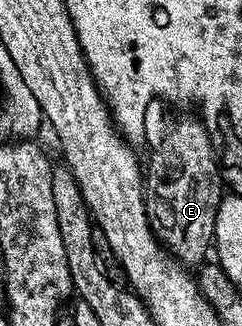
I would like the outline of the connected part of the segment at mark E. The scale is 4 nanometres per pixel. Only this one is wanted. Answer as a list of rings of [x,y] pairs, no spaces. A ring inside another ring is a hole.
[[[154,108],[151,113],[151,136],[148,138],[148,148],[153,148],[153,154],[149,157],[149,165],[147,161],[147,189],[151,196],[148,198],[148,208],[151,210],[152,226],[156,232],[158,240],[162,246],[167,247],[168,251],[177,258],[178,261],[184,263],[189,267],[197,267],[206,260],[205,252],[210,252],[211,246],[214,244],[215,238],[213,232],[217,226],[217,208],[221,206],[221,198],[223,196],[223,177],[221,166],[217,160],[217,155],[213,151],[213,145],[209,141],[209,133],[206,131],[205,126],[201,124],[200,120],[189,117],[172,117],[169,113],[164,113],[163,110]]]

